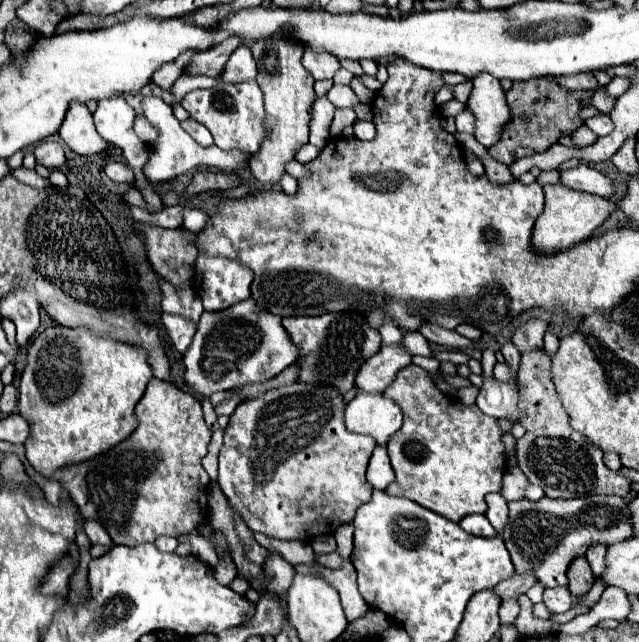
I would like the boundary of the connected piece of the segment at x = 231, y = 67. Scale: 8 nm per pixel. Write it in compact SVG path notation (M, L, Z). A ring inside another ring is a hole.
M240 44L224 66L220 82L244 82L256 78L256 62L246 44Z

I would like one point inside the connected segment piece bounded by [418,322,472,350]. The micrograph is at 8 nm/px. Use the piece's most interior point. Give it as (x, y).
(449, 338)

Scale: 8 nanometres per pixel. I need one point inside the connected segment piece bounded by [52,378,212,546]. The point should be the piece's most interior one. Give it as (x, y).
(148, 486)

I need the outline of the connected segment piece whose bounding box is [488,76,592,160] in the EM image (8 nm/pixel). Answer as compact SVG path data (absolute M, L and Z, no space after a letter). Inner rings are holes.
M552 76L532 78L526 82L514 82L512 88L506 92L512 118L502 126L502 138L494 146L488 148L490 154L498 160L500 150L506 150L506 152L524 150L526 154L548 150L550 146L558 142L562 134L572 136L572 132L576 132L576 128L584 124L584 120L580 118L580 112L582 108L590 106L590 96L592 96L592 90L568 90L560 86ZM532 126L538 126L536 138L532 138L528 132L528 128Z

